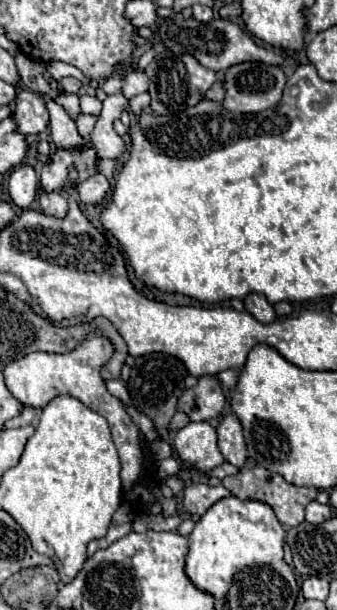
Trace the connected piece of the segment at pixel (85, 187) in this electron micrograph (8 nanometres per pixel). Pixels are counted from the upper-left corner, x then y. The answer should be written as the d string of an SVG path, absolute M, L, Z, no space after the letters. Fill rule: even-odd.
M101 173L91 175L91 179L85 179L83 183L79 183L77 193L83 203L101 205L109 193L109 181Z

